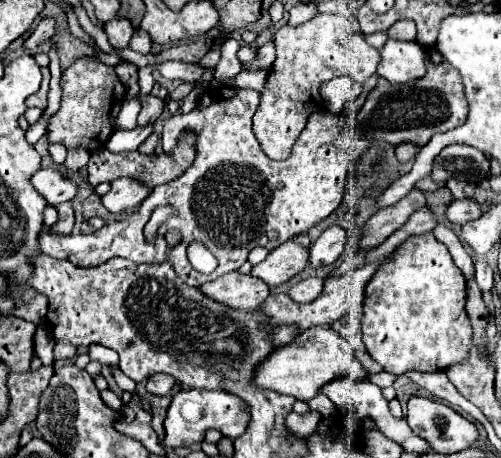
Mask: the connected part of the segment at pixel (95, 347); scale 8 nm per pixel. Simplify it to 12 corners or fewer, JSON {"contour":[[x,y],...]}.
{"contour":[[102,344],[88,346],[90,360],[118,364],[116,350]]}

